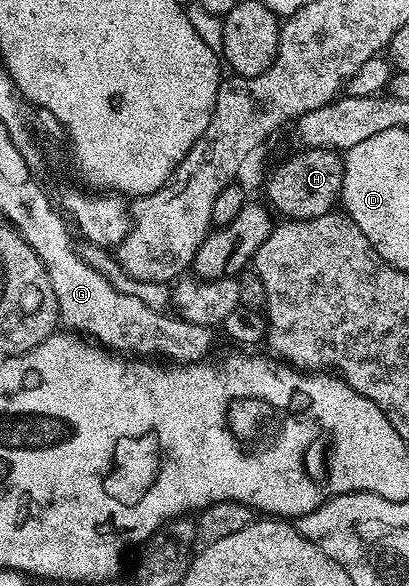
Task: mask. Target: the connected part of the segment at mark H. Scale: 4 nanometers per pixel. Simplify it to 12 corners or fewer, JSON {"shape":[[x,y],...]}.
{"shape":[[300,148],[271,172],[265,199],[285,219],[335,209],[343,157]]}

